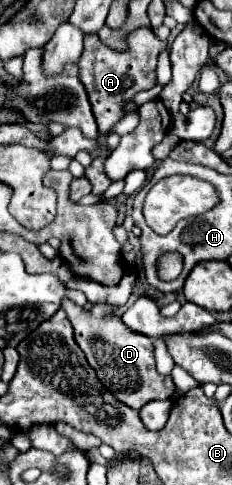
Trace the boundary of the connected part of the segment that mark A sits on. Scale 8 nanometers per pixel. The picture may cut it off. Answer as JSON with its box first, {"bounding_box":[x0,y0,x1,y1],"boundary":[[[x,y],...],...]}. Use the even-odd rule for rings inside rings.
{"bounding_box":[79,27,167,135],"boundary":[[[149,27],[135,29],[128,35],[126,42],[127,49],[117,51],[103,45],[97,35],[85,37],[85,51],[79,63],[79,81],[87,91],[89,103],[93,107],[93,115],[99,125],[99,133],[103,135],[107,135],[113,123],[117,123],[125,115],[123,101],[131,99],[135,93],[143,89],[151,89],[157,83],[157,75],[155,75],[157,57],[167,47],[167,43],[157,39]]]}

